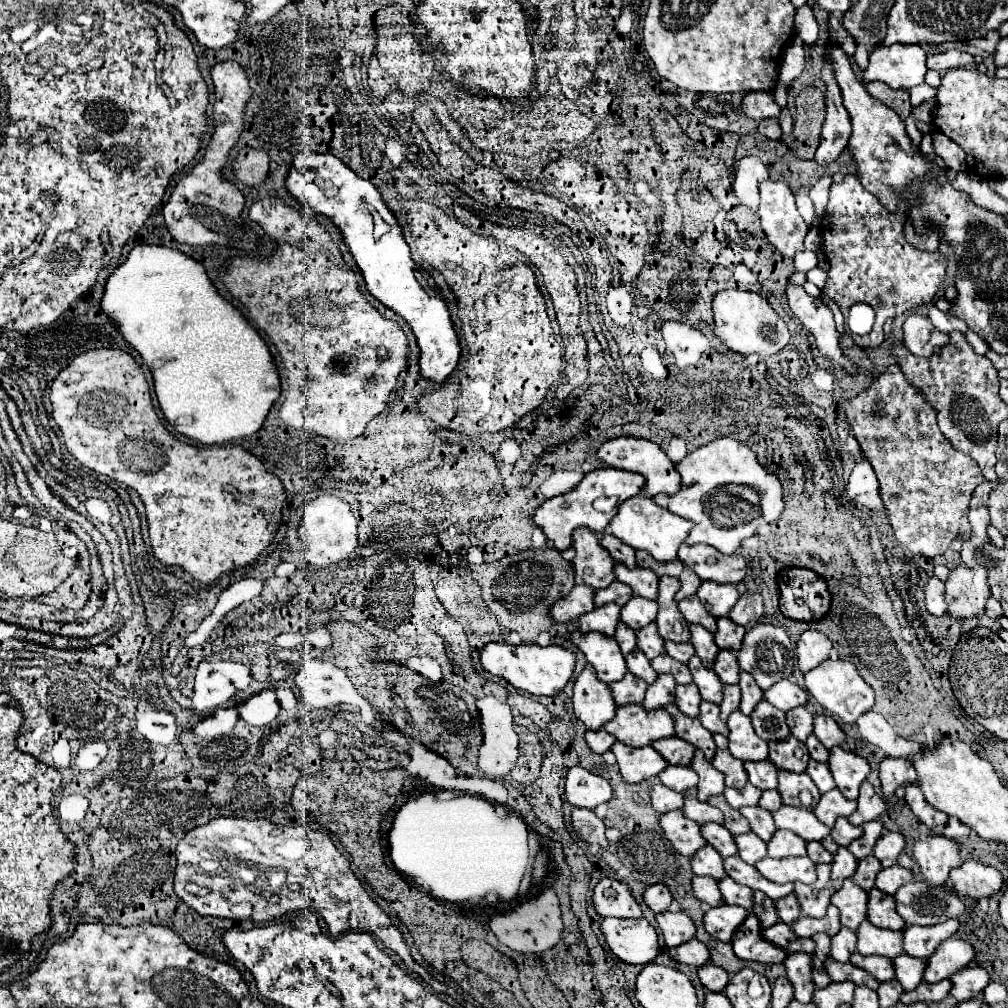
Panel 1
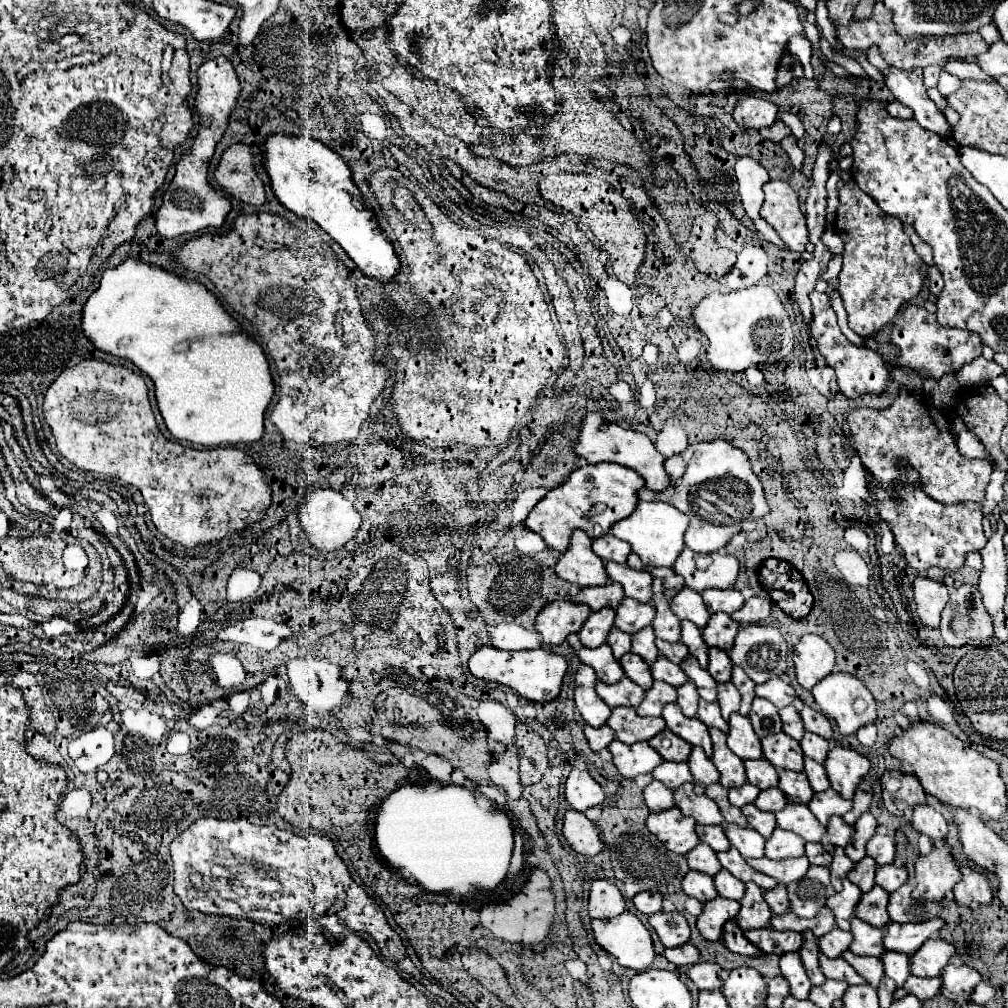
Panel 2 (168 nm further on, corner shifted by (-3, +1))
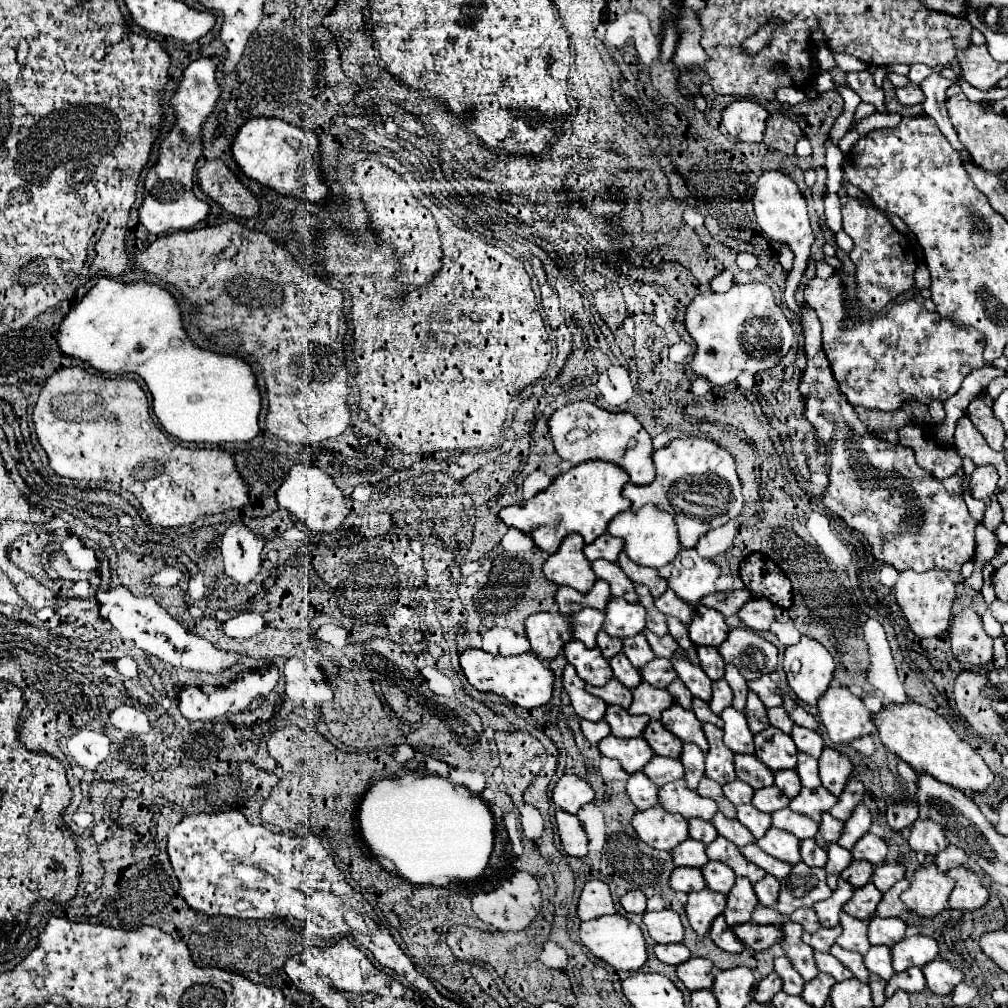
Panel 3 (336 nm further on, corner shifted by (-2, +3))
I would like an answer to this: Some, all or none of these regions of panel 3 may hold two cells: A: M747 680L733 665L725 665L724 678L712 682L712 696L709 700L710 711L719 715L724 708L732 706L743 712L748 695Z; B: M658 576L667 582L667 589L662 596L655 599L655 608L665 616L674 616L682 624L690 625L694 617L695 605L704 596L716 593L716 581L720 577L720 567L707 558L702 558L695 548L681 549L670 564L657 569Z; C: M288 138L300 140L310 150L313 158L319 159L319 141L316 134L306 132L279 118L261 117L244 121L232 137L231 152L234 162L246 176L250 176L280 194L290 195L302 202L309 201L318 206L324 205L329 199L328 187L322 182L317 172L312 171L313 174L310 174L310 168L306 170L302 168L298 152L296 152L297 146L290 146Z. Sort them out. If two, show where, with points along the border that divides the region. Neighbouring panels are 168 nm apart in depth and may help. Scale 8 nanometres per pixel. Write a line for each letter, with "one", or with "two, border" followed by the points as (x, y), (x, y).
A: two, border (724, 678), (732, 693), (731, 705)
B: two, border (667, 589), (669, 588), (679, 598), (694, 605)
C: one

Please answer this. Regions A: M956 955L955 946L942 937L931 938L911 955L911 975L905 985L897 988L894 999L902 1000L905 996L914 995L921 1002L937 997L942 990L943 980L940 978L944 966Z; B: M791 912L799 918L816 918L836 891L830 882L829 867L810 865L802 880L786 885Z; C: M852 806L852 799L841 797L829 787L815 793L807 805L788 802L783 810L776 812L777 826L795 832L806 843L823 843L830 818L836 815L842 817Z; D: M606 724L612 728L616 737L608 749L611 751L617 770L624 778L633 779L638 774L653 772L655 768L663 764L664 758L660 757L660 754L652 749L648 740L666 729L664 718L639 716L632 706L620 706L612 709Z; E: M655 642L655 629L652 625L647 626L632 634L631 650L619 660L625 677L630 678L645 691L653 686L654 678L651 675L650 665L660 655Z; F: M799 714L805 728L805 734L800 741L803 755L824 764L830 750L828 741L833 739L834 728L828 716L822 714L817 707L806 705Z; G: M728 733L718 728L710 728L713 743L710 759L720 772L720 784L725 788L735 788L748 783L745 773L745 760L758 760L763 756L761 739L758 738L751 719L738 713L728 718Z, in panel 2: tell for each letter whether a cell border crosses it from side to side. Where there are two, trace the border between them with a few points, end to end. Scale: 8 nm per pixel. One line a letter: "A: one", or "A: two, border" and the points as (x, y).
A: two, border (912, 975), (926, 977), (939, 977)
B: one
C: two, border (807, 805), (808, 809), (825, 826)
D: two, border (616, 739), (625, 743), (647, 741)
E: two, border (629, 651), (640, 655), (649, 665)
F: two, border (805, 731), (811, 731), (828, 740)
G: two, border (728, 733), (725, 741), (727, 747), (744, 760)

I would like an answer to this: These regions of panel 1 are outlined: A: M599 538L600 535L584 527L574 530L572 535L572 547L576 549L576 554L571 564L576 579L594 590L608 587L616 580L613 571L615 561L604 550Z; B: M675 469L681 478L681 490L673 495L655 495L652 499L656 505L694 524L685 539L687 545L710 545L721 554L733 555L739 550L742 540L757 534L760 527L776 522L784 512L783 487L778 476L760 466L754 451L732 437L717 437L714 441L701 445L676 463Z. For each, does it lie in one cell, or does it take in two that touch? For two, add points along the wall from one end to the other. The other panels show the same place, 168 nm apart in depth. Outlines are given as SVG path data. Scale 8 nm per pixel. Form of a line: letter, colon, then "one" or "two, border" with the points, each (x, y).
A: one
B: one

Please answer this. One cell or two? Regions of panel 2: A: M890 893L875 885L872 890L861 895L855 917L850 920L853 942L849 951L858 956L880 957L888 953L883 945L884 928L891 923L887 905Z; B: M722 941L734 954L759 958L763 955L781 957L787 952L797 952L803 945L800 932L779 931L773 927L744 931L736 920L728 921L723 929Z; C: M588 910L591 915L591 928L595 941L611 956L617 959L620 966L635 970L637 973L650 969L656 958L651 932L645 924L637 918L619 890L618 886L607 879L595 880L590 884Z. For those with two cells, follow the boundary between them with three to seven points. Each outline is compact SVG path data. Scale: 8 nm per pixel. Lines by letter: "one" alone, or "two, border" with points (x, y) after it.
A: two, border (855, 917), (859, 917), (873, 926), (883, 929)
B: two, border (744, 931), (743, 934), (764, 954)
C: two, border (627, 909), (610, 918), (592, 919)

